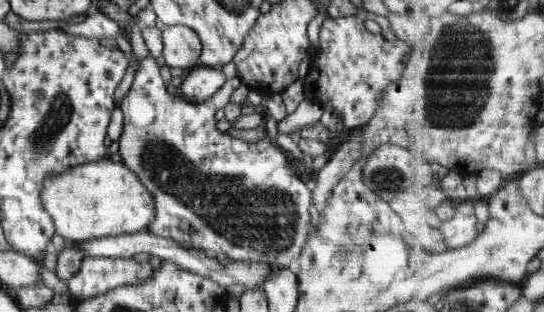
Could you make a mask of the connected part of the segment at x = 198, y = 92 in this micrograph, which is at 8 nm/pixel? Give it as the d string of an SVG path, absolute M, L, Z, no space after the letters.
M209 66L195 67L188 70L177 95L190 103L202 103L221 89L226 81L222 69Z

